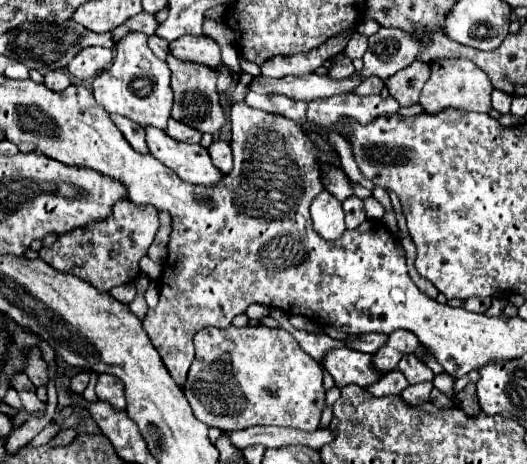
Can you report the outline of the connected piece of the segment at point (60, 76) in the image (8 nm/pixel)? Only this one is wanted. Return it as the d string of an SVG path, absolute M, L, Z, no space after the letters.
M52 71L44 79L46 79L44 85L48 89L52 89L52 91L62 91L62 89L66 89L70 85L70 79L68 79L68 75L64 71Z

